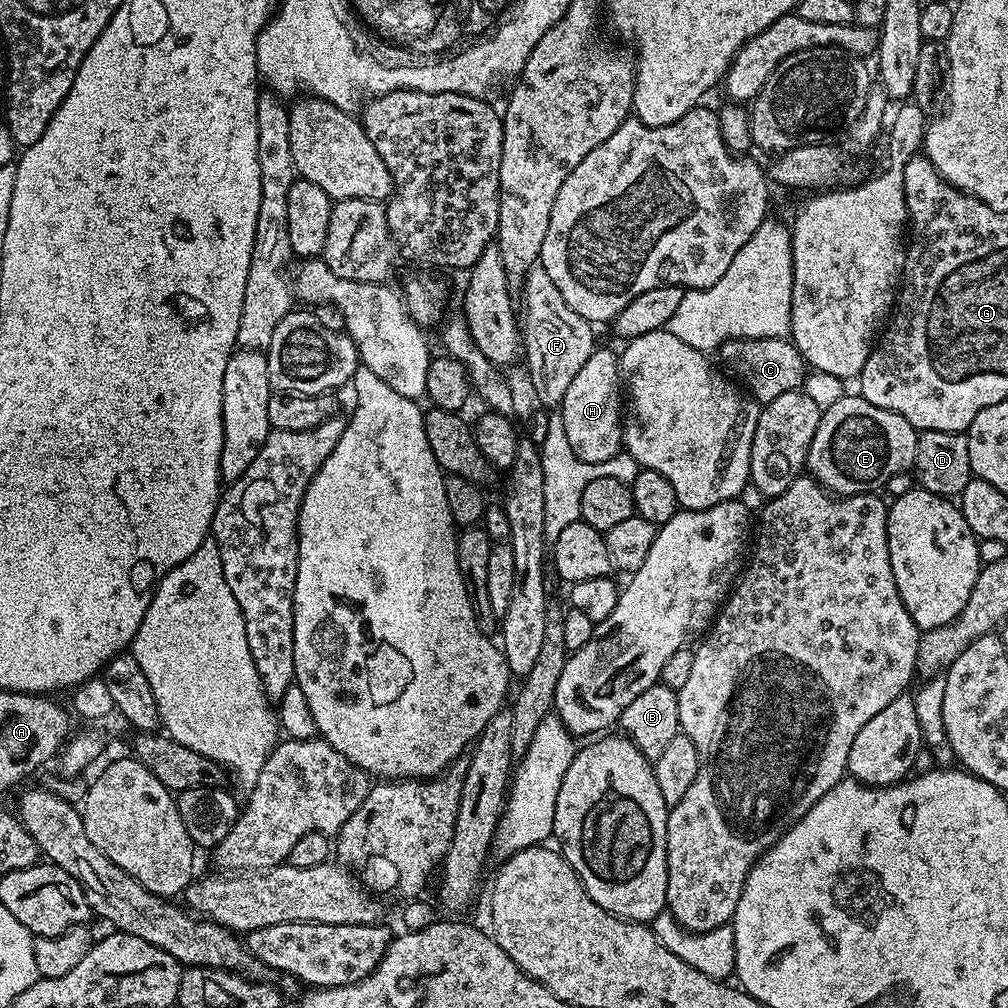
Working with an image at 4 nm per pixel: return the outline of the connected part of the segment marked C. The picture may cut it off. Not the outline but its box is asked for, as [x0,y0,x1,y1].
[718,336,806,406]

